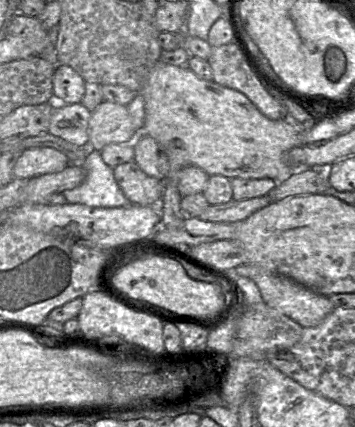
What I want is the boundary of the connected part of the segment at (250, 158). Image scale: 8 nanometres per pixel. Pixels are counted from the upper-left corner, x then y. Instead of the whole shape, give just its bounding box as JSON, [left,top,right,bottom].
[141,62,314,228]

